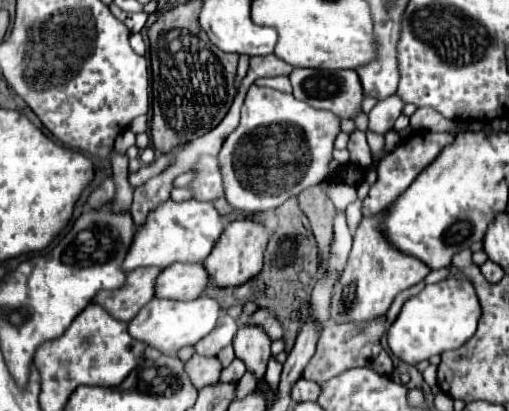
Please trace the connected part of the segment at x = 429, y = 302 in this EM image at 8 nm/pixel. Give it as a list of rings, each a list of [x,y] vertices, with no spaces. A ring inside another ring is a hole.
[[[447,277],[435,285],[425,285],[419,295],[403,303],[401,313],[387,331],[387,343],[395,357],[409,365],[417,365],[423,359],[461,347],[475,335],[479,317],[481,305],[473,285],[463,277]]]

